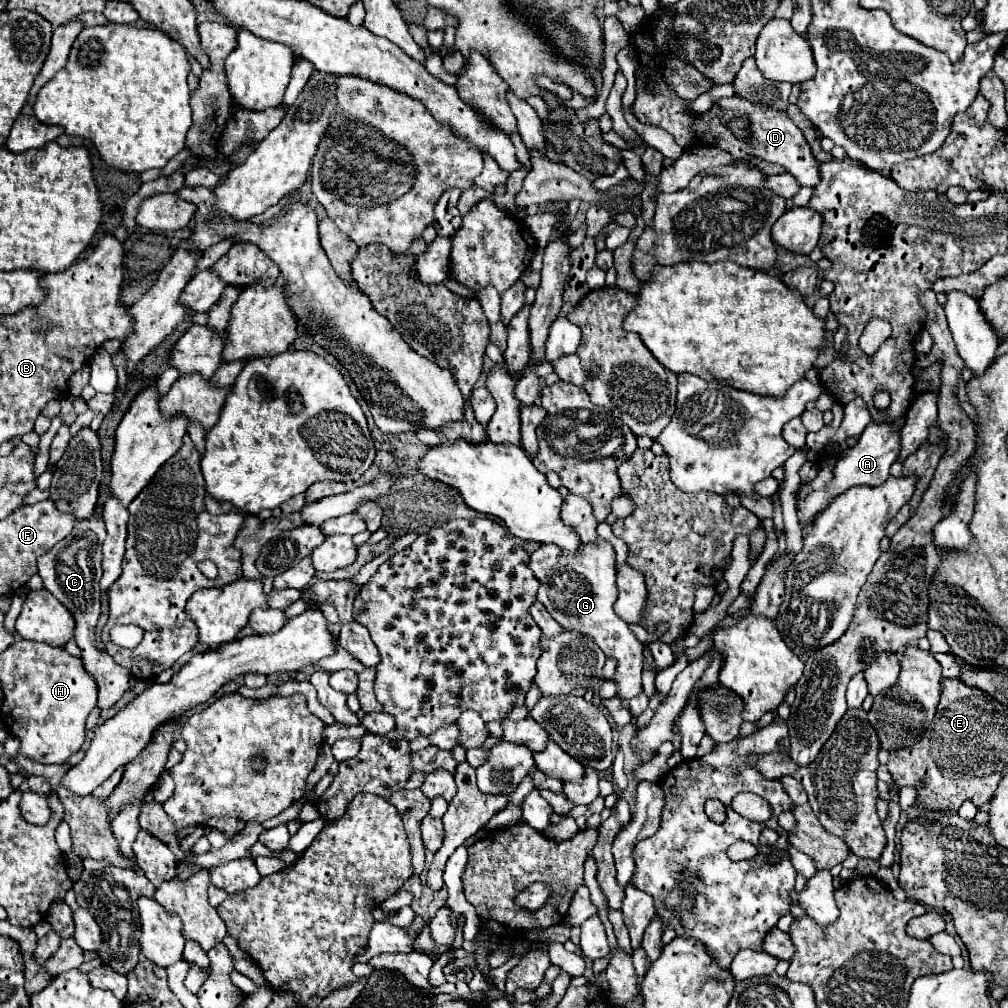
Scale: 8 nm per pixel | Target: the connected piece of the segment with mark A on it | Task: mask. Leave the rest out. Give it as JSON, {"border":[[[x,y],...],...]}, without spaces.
{"border":[[[880,421],[880,423],[870,423],[866,427],[866,431],[860,435],[858,443],[852,449],[846,449],[840,453],[836,467],[834,467],[834,481],[826,491],[814,491],[810,493],[806,499],[798,499],[796,507],[798,507],[798,517],[800,523],[804,523],[806,519],[818,515],[820,511],[826,509],[826,505],[832,503],[834,497],[838,497],[838,493],[846,491],[848,487],[856,487],[856,485],[880,485],[888,479],[890,475],[890,465],[900,457],[900,429],[896,429],[894,421]]]}

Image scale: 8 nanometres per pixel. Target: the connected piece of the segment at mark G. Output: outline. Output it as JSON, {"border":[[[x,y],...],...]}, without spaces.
{"border":[[[604,539],[592,545],[584,545],[578,555],[566,555],[566,551],[554,545],[540,545],[530,555],[530,569],[540,581],[536,599],[548,609],[548,613],[564,627],[580,631],[594,639],[606,657],[616,659],[614,681],[622,699],[632,699],[642,693],[642,669],[644,669],[644,645],[636,639],[632,629],[614,613],[616,601],[616,561],[614,549]]]}

